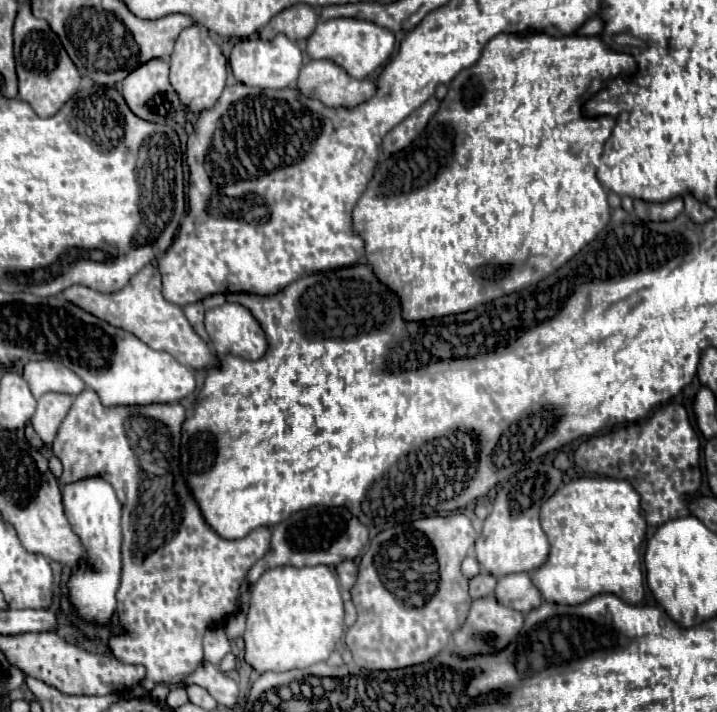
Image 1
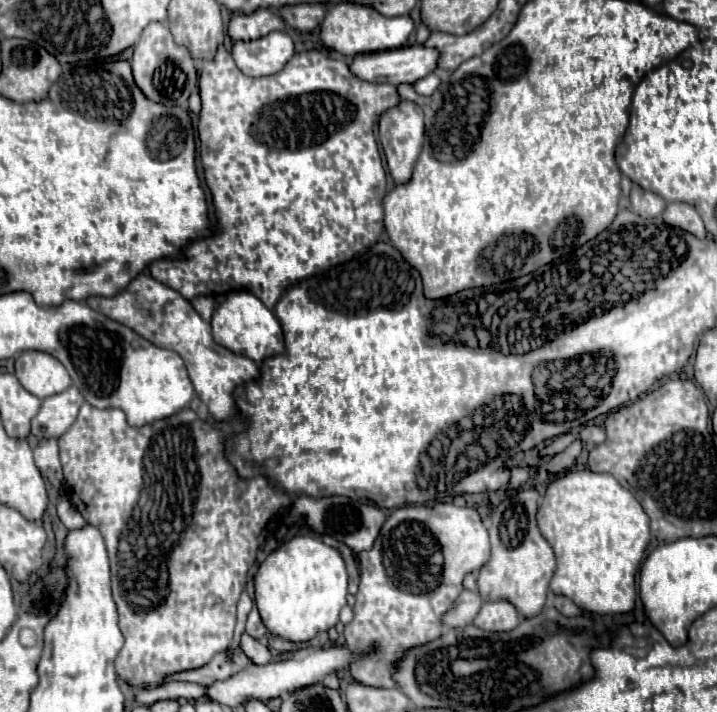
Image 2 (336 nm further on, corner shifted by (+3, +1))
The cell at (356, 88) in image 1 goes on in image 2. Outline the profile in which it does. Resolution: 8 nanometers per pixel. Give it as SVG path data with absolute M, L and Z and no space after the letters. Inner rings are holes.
M404 46L398 50L384 50L384 52L374 52L374 54L358 54L354 56L350 70L368 82L384 82L384 84L414 84L416 80L432 74L438 70L438 60L440 52L436 48L426 48L426 46Z

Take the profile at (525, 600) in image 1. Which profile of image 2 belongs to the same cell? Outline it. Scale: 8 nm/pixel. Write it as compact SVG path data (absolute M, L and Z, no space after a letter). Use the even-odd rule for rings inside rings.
M486 602L482 604L482 610L478 612L474 626L480 630L490 630L490 632L502 632L502 630L514 630L518 626L520 618L518 612L512 604L508 602Z

